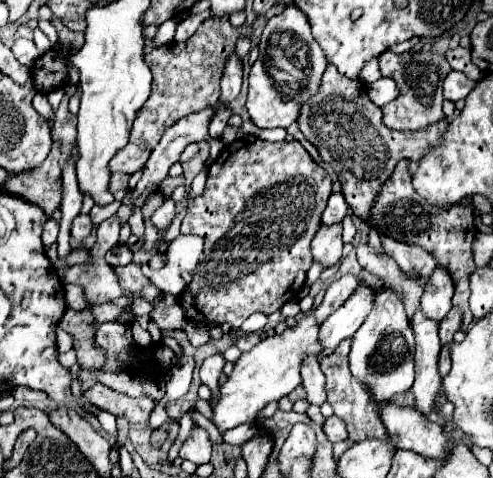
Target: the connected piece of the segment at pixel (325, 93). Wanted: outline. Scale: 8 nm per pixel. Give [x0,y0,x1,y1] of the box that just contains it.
[299,64,447,220]

